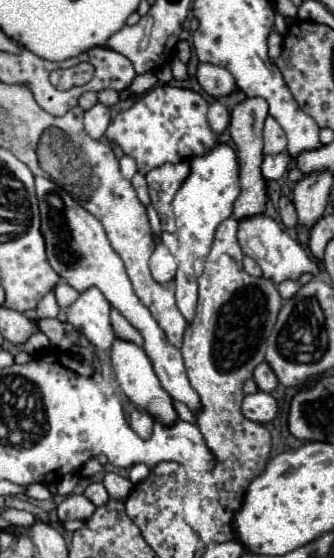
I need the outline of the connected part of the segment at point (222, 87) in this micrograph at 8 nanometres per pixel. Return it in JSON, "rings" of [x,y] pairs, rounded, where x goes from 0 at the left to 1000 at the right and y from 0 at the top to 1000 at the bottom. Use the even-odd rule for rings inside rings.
{"rings":[[[599,115],[587,140],[611,158],[611,165],[623,165],[641,176],[683,172],[707,161],[701,136],[677,122],[659,122],[647,115]]]}

